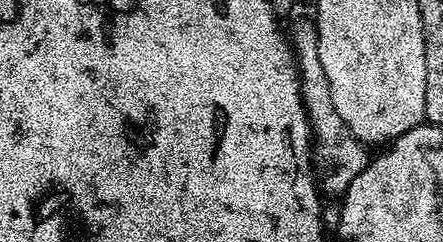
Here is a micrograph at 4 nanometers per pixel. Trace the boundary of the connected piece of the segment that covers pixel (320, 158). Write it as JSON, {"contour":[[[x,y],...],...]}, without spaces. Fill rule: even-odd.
{"contour":[[[310,20],[297,24],[289,33],[291,47],[294,49],[295,61],[299,69],[300,95],[307,117],[311,122],[313,138],[313,161],[316,168],[317,181],[320,190],[327,196],[336,197],[346,194],[353,178],[357,177],[370,163],[370,154],[367,155],[366,144],[349,133],[348,126],[337,114],[333,106],[332,93],[329,92],[325,71],[321,67],[317,53],[317,35],[314,22]]]}

